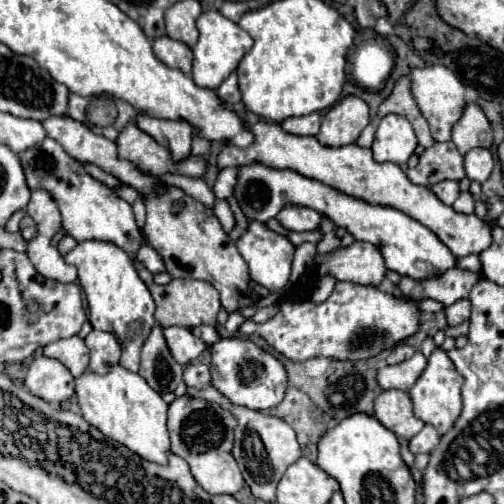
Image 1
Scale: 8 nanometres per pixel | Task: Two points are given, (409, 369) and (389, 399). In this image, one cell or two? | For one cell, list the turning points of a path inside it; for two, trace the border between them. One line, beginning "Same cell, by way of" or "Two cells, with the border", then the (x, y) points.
Two cells, with the border (383, 389), (398, 389), (409, 392)

